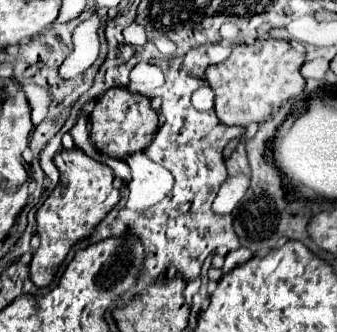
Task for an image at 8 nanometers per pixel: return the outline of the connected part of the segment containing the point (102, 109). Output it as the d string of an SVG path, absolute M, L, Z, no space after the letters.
M128 88L108 90L94 106L90 114L90 140L96 148L114 158L126 158L134 152L142 152L158 130L158 112L150 106L150 98L132 94Z

